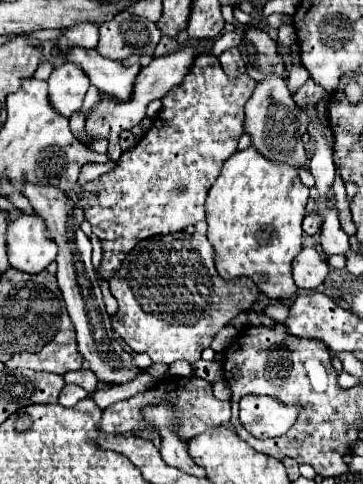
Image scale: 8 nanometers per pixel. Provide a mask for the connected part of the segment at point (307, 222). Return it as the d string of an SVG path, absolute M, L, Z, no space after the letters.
M313 211L313 213L309 213L309 215L303 219L303 231L305 231L307 235L315 235L315 233L321 229L321 223L323 223L321 213Z

